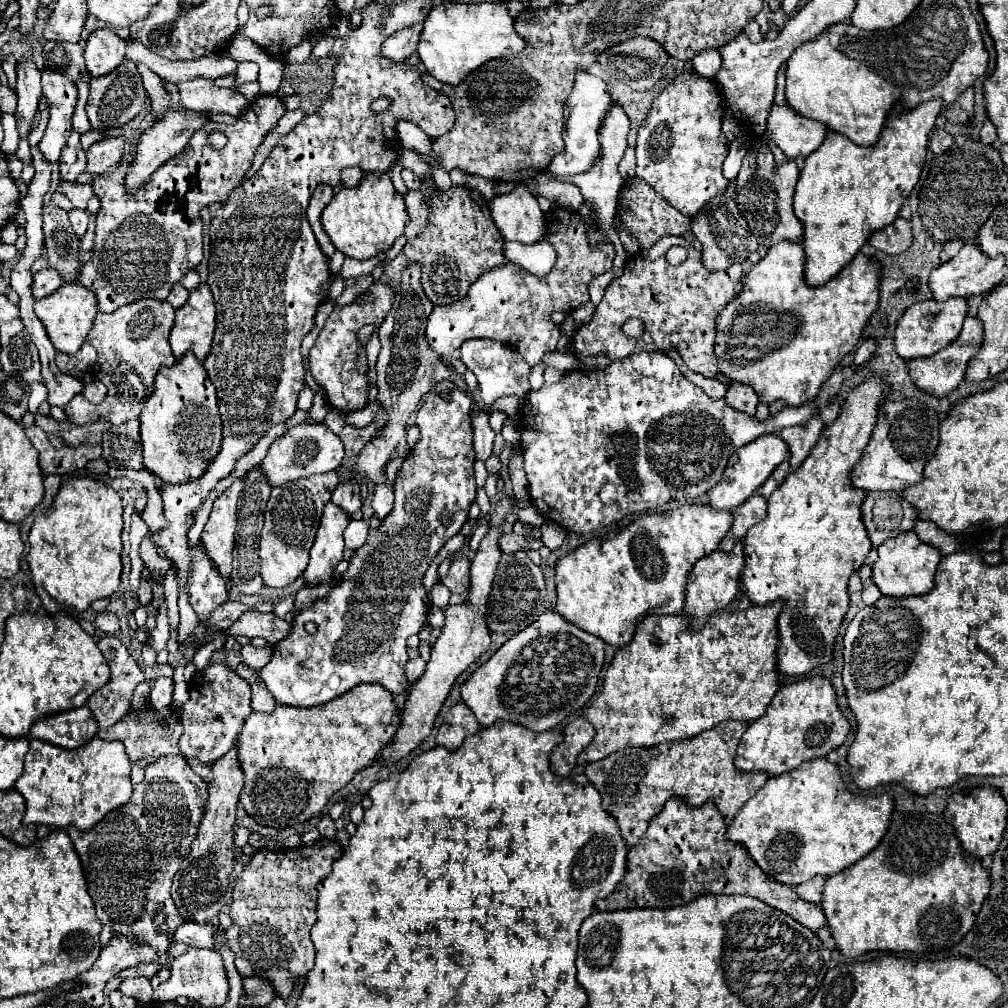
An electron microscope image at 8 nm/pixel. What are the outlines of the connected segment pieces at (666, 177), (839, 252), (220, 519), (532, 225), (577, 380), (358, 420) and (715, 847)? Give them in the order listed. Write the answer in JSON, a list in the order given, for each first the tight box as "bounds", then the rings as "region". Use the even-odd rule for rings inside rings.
[{"bounds":[636,72,728,218],"region":[[[682,72],[652,102],[652,108],[638,128],[636,140],[636,178],[652,186],[664,200],[678,208],[684,216],[694,218],[714,196],[724,194],[728,180],[722,174],[722,162],[728,156],[728,140],[722,134],[722,96],[718,84],[698,72]]]},{"bounds":[794,100,940,288],"region":[[[940,100],[924,102],[908,112],[898,108],[890,114],[880,140],[868,148],[852,144],[842,134],[828,132],[824,144],[806,158],[794,192],[794,214],[800,216],[798,220],[804,226],[804,280],[810,288],[832,280],[876,230],[898,218],[904,198],[920,180],[928,132],[934,128],[940,110]]]},{"bounds":[202,480,244,578],"region":[[[236,480],[216,502],[202,532],[202,546],[208,558],[216,564],[220,576],[228,578],[232,572],[232,548],[236,530],[236,502],[244,488],[244,480]]]},{"bounds":[490,186,546,244],"region":[[[524,186],[514,188],[510,194],[494,196],[490,214],[502,238],[510,242],[534,244],[546,232],[544,212],[540,210],[536,196]]]},{"bounds":[520,352,816,534],"region":[[[638,352],[636,356],[628,356],[628,360],[612,362],[604,370],[578,368],[566,372],[560,382],[544,384],[540,390],[532,390],[526,396],[520,444],[530,498],[544,518],[576,534],[588,534],[602,526],[618,524],[628,514],[654,510],[668,500],[686,500],[692,504],[720,482],[728,458],[740,446],[762,434],[804,424],[816,412],[816,402],[806,402],[798,408],[786,406],[764,422],[758,422],[754,416],[742,416],[734,408],[728,408],[724,398],[712,400],[706,396],[706,392],[692,384],[674,360],[662,352]]]},{"bounds":[346,400,382,428],"region":[[[379,400],[370,403],[364,410],[348,413],[346,423],[357,428],[363,428],[373,420],[375,411],[379,408],[382,408],[382,404]]]},{"bounds":[596,800,826,932],"region":[[[668,800],[638,844],[630,848],[624,880],[616,886],[612,896],[598,900],[596,908],[598,912],[628,908],[674,908],[704,894],[752,896],[780,912],[786,912],[802,926],[812,928],[812,932],[826,926],[820,906],[804,904],[804,900],[800,900],[790,886],[776,884],[776,880],[764,876],[742,846],[726,840],[726,822],[712,800],[700,808],[684,804],[684,800]]]}]

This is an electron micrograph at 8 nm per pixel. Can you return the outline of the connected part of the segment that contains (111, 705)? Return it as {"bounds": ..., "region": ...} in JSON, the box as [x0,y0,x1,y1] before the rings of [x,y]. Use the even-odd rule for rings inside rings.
{"bounds":[88,636,144,730],"region":[[[104,636],[104,638],[100,638],[100,640],[98,640],[98,648],[100,648],[100,652],[104,654],[104,658],[108,660],[108,666],[110,666],[110,682],[90,696],[88,708],[90,708],[92,714],[96,716],[98,726],[100,726],[102,730],[106,730],[106,728],[114,726],[114,724],[124,716],[124,712],[128,712],[130,700],[132,700],[132,692],[134,692],[134,688],[136,688],[140,682],[144,682],[144,672],[140,670],[140,666],[138,666],[136,660],[132,658],[132,654],[126,650],[126,646],[124,646],[116,636]]]}

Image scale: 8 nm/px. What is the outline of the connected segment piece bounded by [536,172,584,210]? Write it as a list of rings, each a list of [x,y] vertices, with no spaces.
[[[544,172],[536,176],[536,182],[540,182],[538,192],[560,208],[578,210],[584,204],[584,196],[580,194],[580,188],[574,184],[558,184],[554,180],[546,180]]]

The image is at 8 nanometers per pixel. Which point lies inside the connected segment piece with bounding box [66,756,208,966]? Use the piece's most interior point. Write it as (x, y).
(130, 857)

